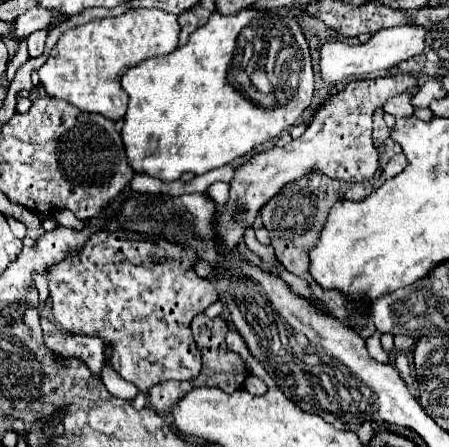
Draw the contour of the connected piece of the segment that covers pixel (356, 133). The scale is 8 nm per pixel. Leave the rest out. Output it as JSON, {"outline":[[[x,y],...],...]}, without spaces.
{"outline":[[[397,74],[375,80],[353,80],[345,84],[343,90],[333,94],[311,118],[303,136],[291,140],[283,148],[269,148],[253,154],[245,160],[233,180],[229,182],[229,202],[227,206],[217,206],[217,230],[223,242],[233,248],[241,242],[243,230],[253,224],[255,216],[287,182],[299,180],[311,172],[327,174],[331,180],[345,180],[351,184],[361,184],[373,178],[377,172],[377,148],[373,144],[373,114],[389,98],[395,98],[417,86],[413,74]]]}

